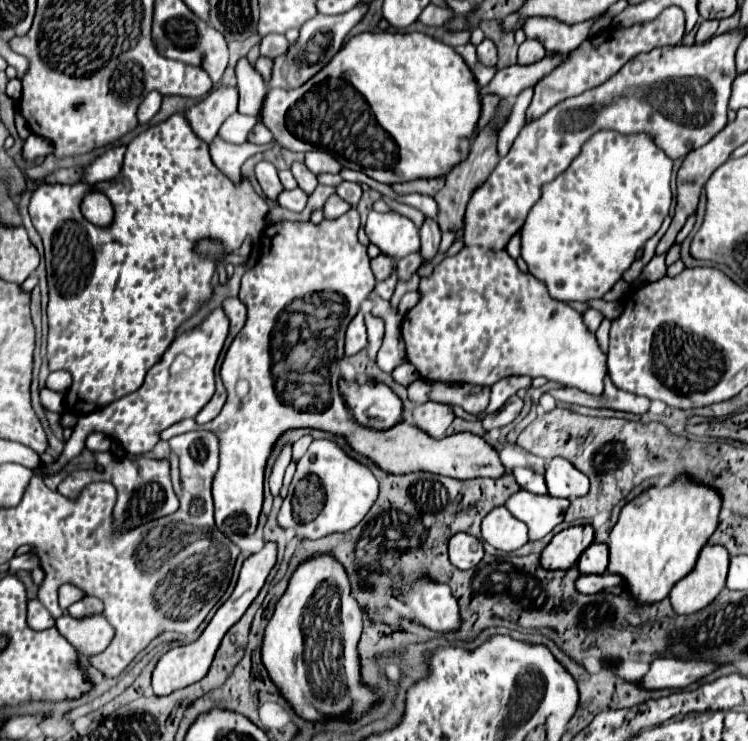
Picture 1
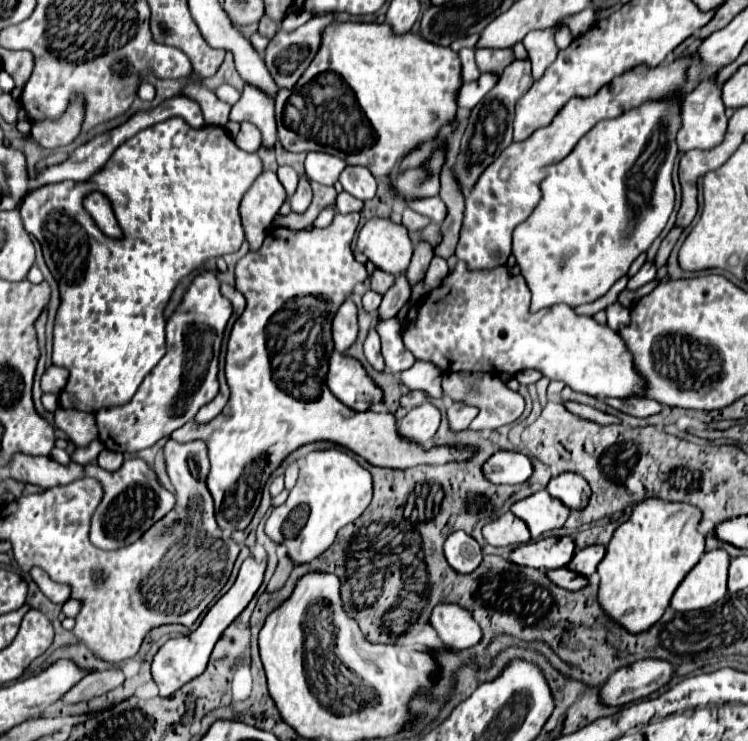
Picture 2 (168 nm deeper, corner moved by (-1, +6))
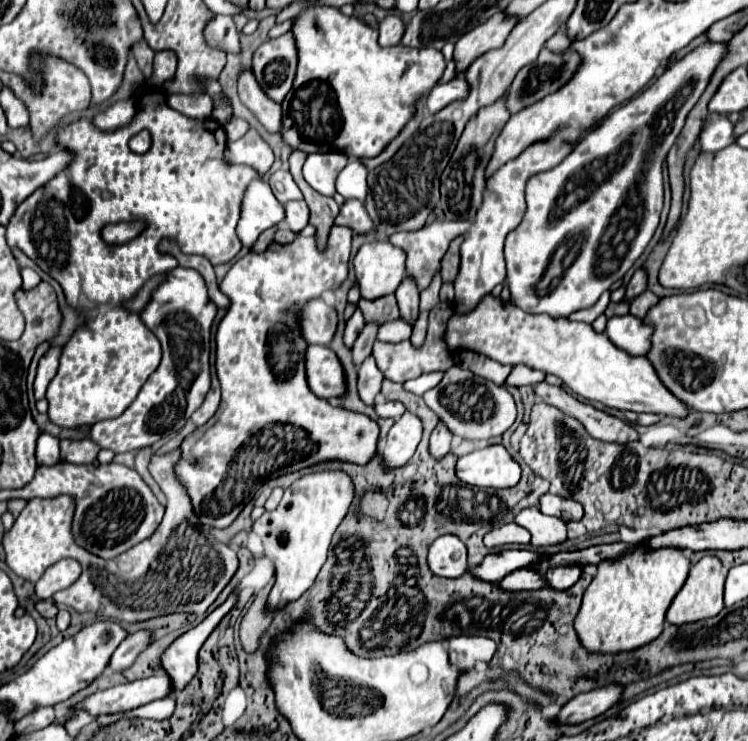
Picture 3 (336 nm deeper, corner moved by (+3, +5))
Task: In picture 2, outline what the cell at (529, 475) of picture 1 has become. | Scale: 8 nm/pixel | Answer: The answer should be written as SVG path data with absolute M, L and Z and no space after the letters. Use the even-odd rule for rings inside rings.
M498 450L486 464L484 474L494 484L522 484L532 476L534 468L528 456L520 452Z

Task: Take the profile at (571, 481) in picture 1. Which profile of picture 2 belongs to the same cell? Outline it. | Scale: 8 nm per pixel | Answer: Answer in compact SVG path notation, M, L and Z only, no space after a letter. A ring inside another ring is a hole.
M562 472L558 476L552 476L546 490L550 496L560 498L570 510L580 510L590 500L590 486L588 482L574 472Z

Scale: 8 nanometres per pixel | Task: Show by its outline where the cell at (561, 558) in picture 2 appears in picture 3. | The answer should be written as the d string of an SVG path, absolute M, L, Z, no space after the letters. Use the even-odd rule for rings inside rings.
M508 549L508 551L500 551L500 553L490 553L482 559L480 565L470 567L470 575L474 575L476 579L488 581L488 583L496 583L500 581L504 575L528 567L530 563L538 563L542 559L540 553L534 551L526 551L526 549Z

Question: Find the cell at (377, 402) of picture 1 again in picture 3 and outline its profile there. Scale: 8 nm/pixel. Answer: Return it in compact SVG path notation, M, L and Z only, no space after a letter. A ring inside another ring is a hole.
M306 347L306 381L310 391L322 399L336 399L344 395L344 373L334 351L328 347Z

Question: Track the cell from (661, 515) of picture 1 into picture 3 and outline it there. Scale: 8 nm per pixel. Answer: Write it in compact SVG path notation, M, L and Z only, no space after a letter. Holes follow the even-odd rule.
M640 549L616 561L598 565L598 573L588 585L574 629L588 653L622 653L652 643L664 627L664 615L682 589L690 569L690 553L682 549Z

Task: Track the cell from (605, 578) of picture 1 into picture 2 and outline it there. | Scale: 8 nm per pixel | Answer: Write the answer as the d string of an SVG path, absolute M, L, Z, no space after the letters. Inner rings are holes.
M568 568L548 570L546 574L548 574L548 578L550 578L554 584L558 584L558 586L562 586L562 588L566 588L566 590L580 590L580 588L586 586L586 582L588 582L588 578L582 578L580 574L574 574L574 572L568 570Z

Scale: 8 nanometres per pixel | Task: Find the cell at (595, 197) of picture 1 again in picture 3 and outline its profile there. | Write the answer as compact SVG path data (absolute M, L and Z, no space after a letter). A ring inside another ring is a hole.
M708 41L670 65L642 95L612 111L604 123L582 137L572 153L556 167L534 175L526 185L526 215L506 237L506 285L510 299L526 313L546 313L554 319L592 307L634 265L650 243L664 203L662 163L684 127L688 111L704 93L714 69L726 53L726 43Z

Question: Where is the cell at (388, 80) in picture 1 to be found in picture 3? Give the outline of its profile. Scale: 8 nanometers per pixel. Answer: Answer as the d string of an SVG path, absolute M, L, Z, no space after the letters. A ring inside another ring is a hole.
M314 5L314 7L308 7L304 11L300 11L296 17L294 17L294 23L292 23L292 35L296 39L296 47L298 47L298 71L296 71L296 79L294 79L294 87L292 91L286 95L284 103L282 103L282 111L284 111L284 117L282 117L282 137L284 141L292 147L292 149L298 149L298 151L304 151L304 153L330 153L330 151L340 151L348 157L356 157L356 159L362 159L362 157L376 157L400 131L402 127L412 119L414 115L414 101L418 95L426 95L436 83L438 79L442 77L444 73L444 55L436 49L410 49L410 47L402 47L402 45L396 45L396 47L380 47L378 45L378 31L368 27L366 23L362 23L360 19L356 17L346 17L342 15L338 9L334 7L326 7L326 5Z

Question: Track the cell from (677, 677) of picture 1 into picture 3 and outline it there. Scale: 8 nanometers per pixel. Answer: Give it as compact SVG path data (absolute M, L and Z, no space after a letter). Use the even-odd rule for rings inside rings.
M608 685L608 687L600 687L594 691L576 695L558 711L558 715L552 721L560 723L560 725L578 725L582 721L594 719L594 717L602 715L606 709L610 709L612 705L616 705L622 691L624 691L624 687Z

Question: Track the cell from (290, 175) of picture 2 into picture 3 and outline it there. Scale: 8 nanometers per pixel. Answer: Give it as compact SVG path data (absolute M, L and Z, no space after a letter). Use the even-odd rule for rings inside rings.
M276 171L270 177L270 187L272 187L272 191L274 191L274 195L280 203L302 199L302 193L300 193L298 185L294 183L294 179L288 171Z

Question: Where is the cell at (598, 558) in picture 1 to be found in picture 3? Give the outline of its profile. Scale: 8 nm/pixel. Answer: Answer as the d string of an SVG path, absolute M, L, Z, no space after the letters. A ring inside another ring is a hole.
M566 565L566 567L548 569L546 575L544 575L544 579L546 579L546 585L548 585L550 589L562 591L562 589L572 587L572 585L578 581L580 573L582 573L582 567L578 567L578 565Z

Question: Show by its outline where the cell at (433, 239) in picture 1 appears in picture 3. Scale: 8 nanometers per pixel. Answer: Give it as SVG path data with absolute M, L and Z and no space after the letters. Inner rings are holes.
M404 279L402 285L396 289L396 299L398 299L398 307L400 307L400 315L406 323L414 325L418 319L418 289L414 289L414 281L412 279Z

